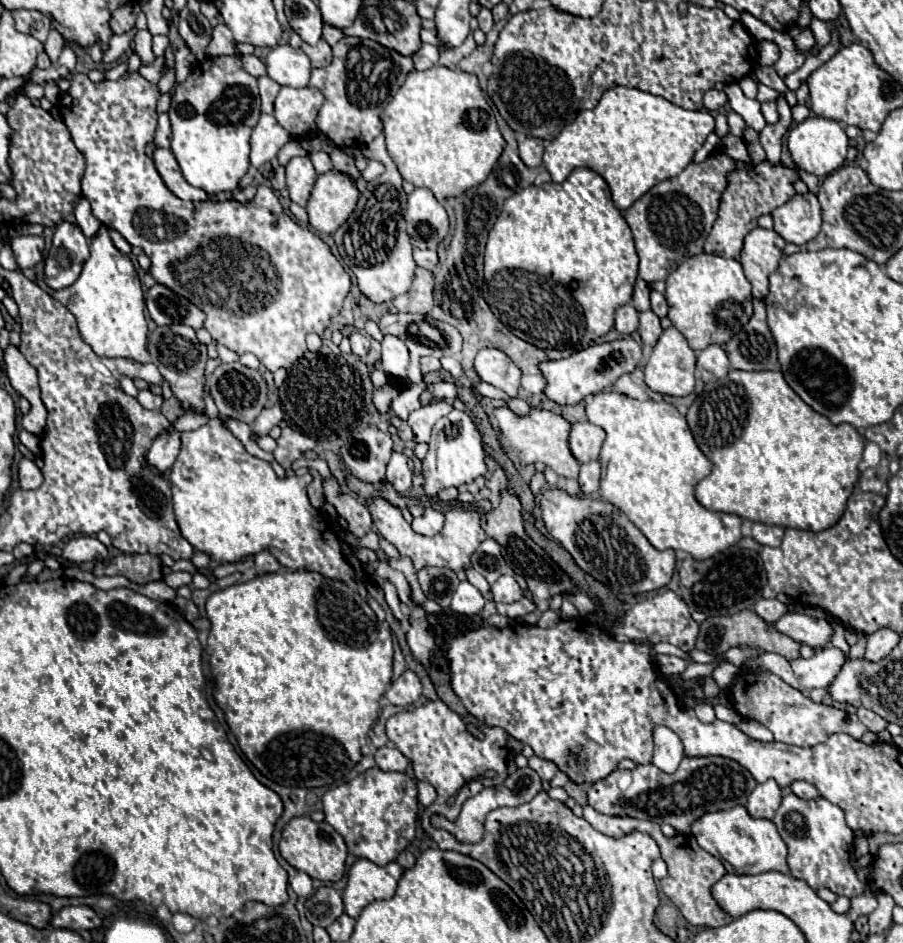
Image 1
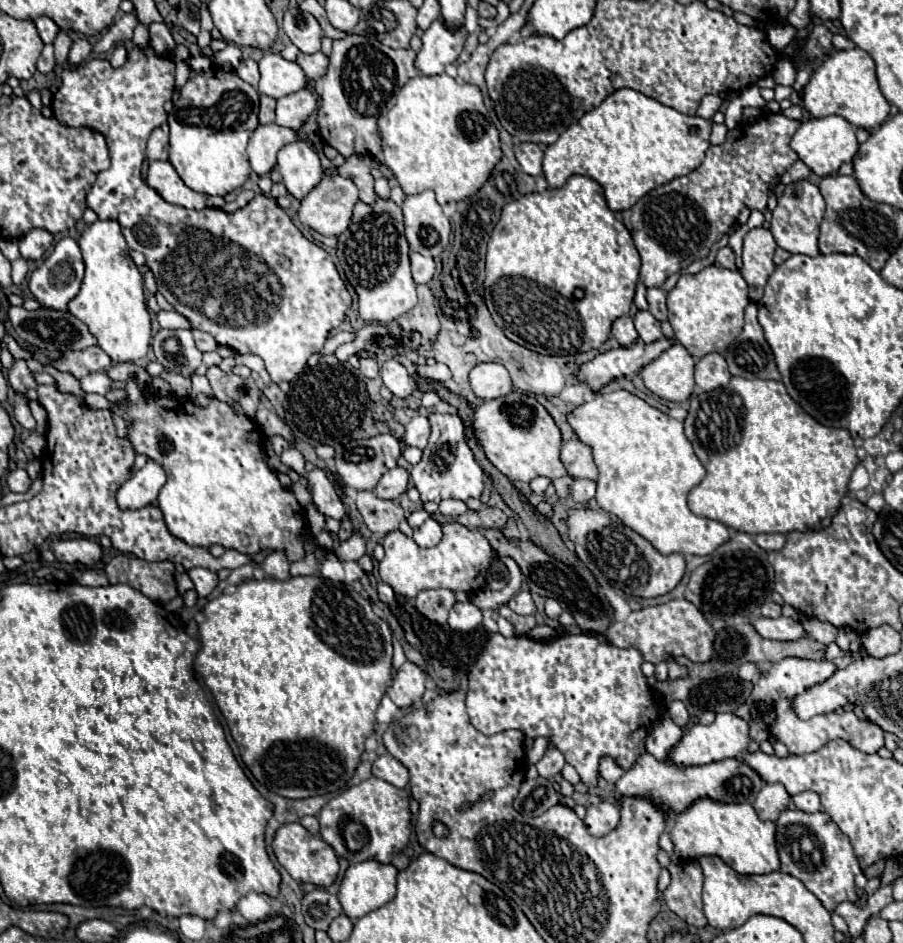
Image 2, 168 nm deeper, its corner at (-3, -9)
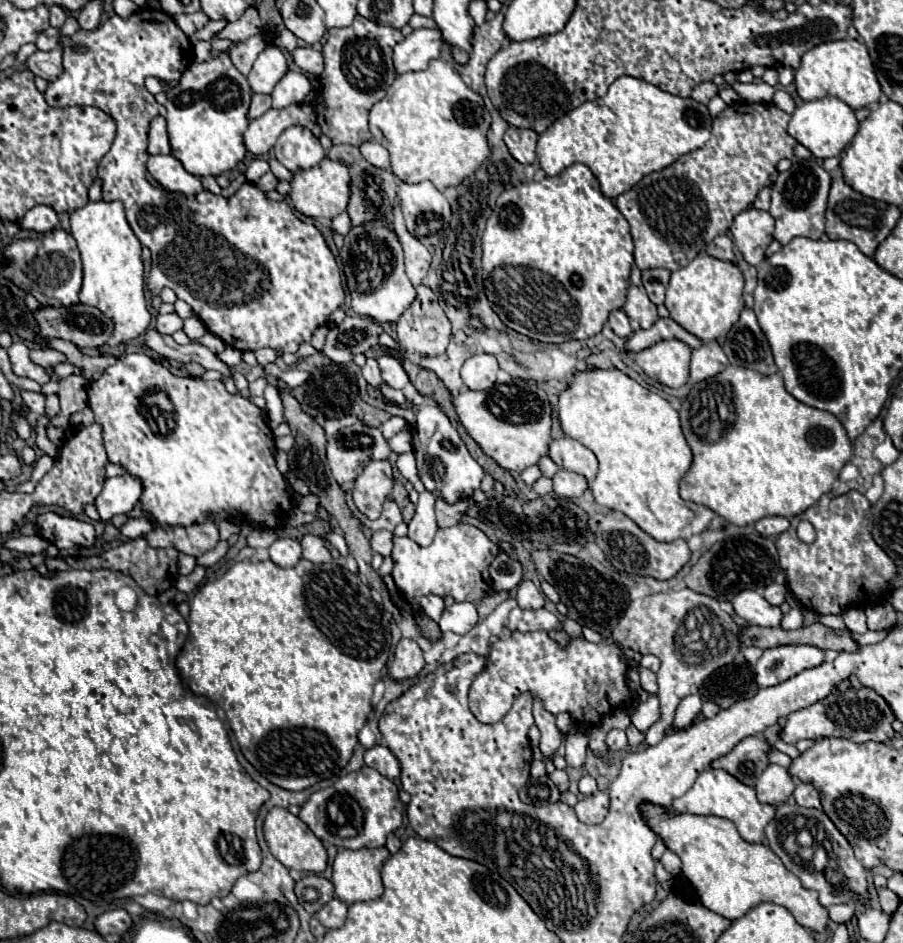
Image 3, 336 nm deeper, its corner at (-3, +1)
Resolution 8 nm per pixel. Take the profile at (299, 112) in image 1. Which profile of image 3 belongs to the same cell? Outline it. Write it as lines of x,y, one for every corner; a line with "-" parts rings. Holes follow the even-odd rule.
287,71
285,77
281,77
281,81
275,85
275,89
271,93
273,107
283,109
287,105
301,103
309,91
311,91
311,83
303,73

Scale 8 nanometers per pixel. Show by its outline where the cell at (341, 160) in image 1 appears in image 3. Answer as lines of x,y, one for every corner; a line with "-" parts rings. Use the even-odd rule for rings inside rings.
333,145
327,151
327,157
333,161
341,161
347,165
349,175
351,175
351,197
347,205
347,213
351,217
351,225
363,225
365,221
377,221
381,217
389,225
393,225
393,207
397,203
397,177
389,169
379,169
373,167
363,159
357,147
353,145

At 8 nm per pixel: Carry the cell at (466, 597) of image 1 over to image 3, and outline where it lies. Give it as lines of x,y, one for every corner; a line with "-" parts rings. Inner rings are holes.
453,603
441,615
439,627
443,633
453,631
457,635
465,635
477,623
477,609
473,603

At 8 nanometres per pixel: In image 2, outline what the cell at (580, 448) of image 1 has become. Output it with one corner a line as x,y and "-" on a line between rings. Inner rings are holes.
577,437
569,439
563,445
561,461
565,463
565,467
573,479
579,479
579,477
597,479
597,467
595,467
593,455
589,451
589,445
581,443

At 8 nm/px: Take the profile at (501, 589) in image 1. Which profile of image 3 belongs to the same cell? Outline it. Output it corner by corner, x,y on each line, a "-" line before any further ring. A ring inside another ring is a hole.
523,581
519,585
515,599
521,609
541,609
545,605
545,595
531,581

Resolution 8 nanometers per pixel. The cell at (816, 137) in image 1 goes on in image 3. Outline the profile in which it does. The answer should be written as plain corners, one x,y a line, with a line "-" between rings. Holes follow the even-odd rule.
823,97
817,101
805,101
803,105
795,107
787,131
801,145
805,145
815,157
825,159
825,157
837,157
851,143
853,135
857,133
857,127
859,121
855,119
855,113
847,103
843,103
837,97

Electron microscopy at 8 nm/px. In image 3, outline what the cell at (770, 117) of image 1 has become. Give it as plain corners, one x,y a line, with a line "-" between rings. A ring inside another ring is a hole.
737,103
729,105
723,113
713,119
711,139
701,147
683,157
679,157
669,167
645,175
633,189
615,197
617,209
621,209
623,217
629,221
631,237
635,243
635,265
643,269
665,267
669,271
677,271
693,261
707,243
711,243
717,235
729,231
733,217
753,205
757,193
767,185
769,177
777,171
777,163
781,159
793,157
793,147
797,141
787,133
789,115
775,105
769,103

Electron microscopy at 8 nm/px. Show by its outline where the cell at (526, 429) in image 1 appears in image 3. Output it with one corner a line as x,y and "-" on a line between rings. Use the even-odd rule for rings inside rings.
509,379
485,391
465,391
453,397
453,407
461,425
477,441
483,453
493,457
503,469
521,473
547,455
551,443
551,405
547,393
533,381

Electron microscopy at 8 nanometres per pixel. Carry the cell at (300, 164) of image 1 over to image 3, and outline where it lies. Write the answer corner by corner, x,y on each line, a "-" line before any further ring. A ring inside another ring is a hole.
299,125
285,129
273,149
275,149
277,161
283,163
289,171
309,169
325,157
321,143
311,133
311,129
305,129

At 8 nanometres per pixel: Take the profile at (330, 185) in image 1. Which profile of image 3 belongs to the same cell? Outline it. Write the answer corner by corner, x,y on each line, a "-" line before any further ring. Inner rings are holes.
325,157
313,169
299,169
297,173
293,173
289,197
293,201
293,207
299,213
303,213
307,217
327,217
327,219
331,219
335,215
343,213
345,207
347,207
347,201
349,201
349,171
339,161
331,161
331,159

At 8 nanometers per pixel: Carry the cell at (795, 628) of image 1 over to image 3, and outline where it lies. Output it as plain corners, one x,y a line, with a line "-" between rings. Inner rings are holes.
745,589
737,593
731,601
735,613
749,621
751,625
761,625
761,627
779,627
779,621
783,617
779,607
769,605
757,591

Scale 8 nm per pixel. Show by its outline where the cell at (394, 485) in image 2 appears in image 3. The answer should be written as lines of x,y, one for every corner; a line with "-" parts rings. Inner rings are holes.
369,461
353,483
353,501
363,515
377,519
391,489
393,465
389,461

